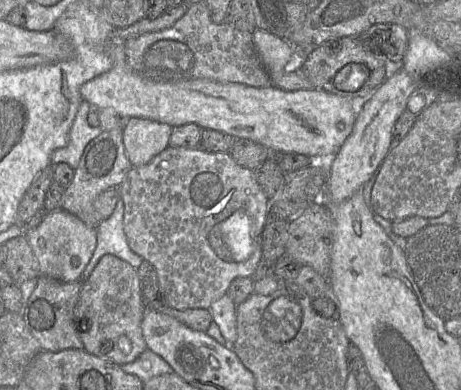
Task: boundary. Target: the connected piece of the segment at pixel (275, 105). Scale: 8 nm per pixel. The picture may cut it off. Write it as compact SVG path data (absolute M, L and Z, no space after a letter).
M111 39L105 44L105 53L112 60L112 68L80 88L81 99L95 108L111 108L123 120L145 118L171 127L194 123L203 129L250 139L282 153L306 155L326 169L351 134L357 109L368 100L361 97L351 100L315 88L286 91L274 85L256 88L210 79L152 80L132 70L122 42Z

